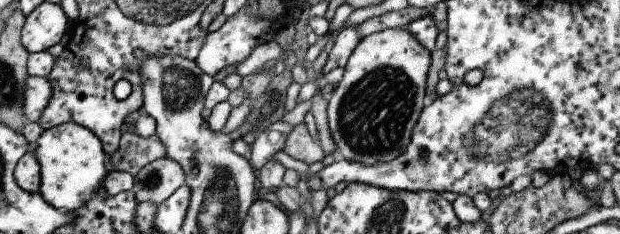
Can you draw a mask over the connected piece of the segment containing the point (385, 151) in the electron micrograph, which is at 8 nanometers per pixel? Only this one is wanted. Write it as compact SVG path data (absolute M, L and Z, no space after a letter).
M405 27L374 32L356 44L343 78L328 97L327 105L331 136L345 159L373 166L378 162L389 162L405 152L419 115L428 103L427 70L431 66L431 53Z

